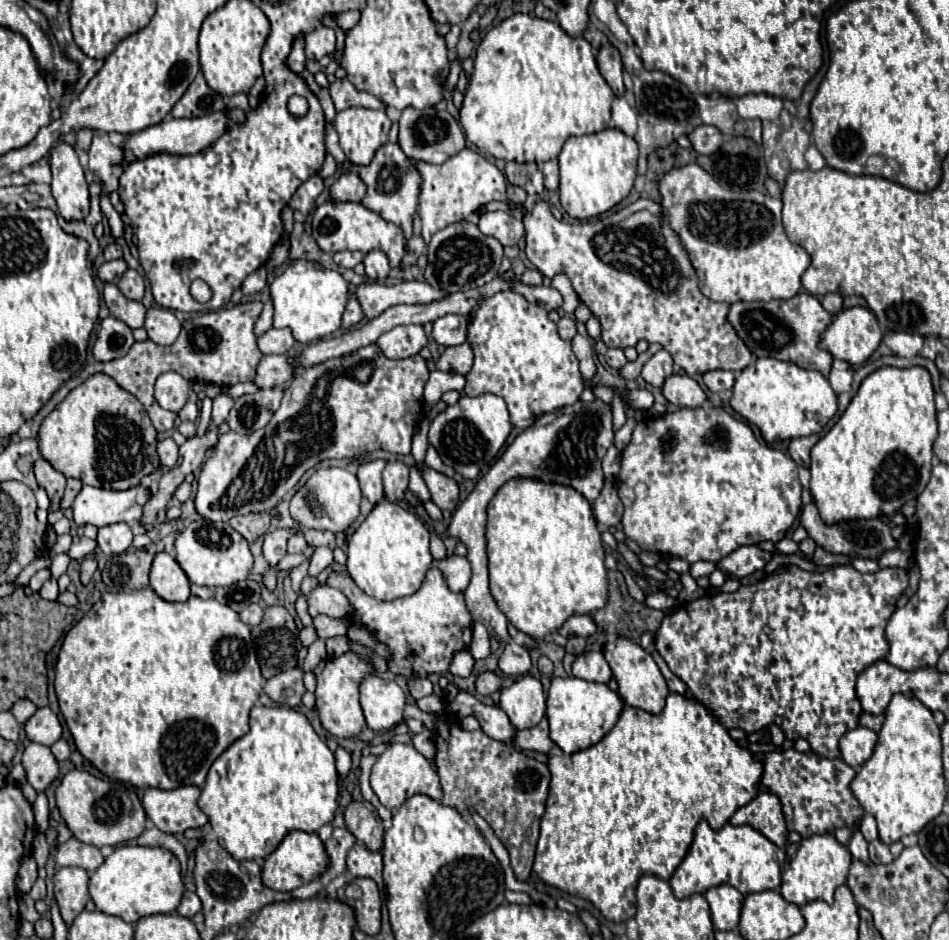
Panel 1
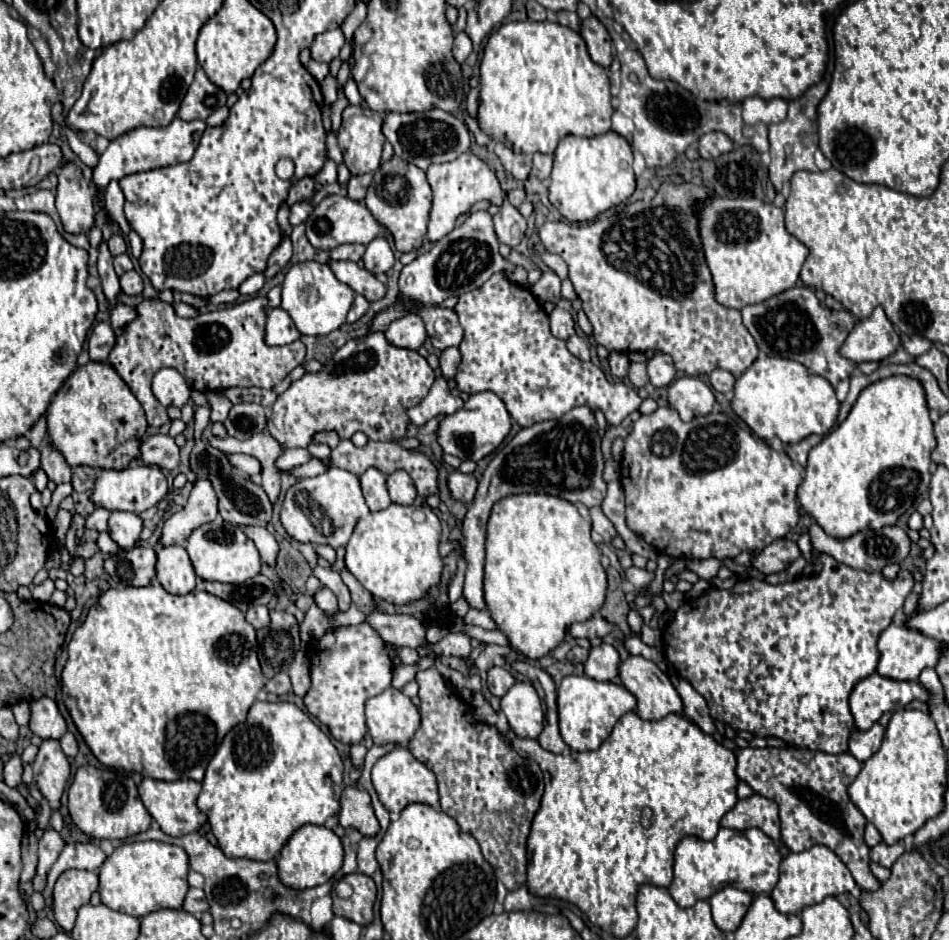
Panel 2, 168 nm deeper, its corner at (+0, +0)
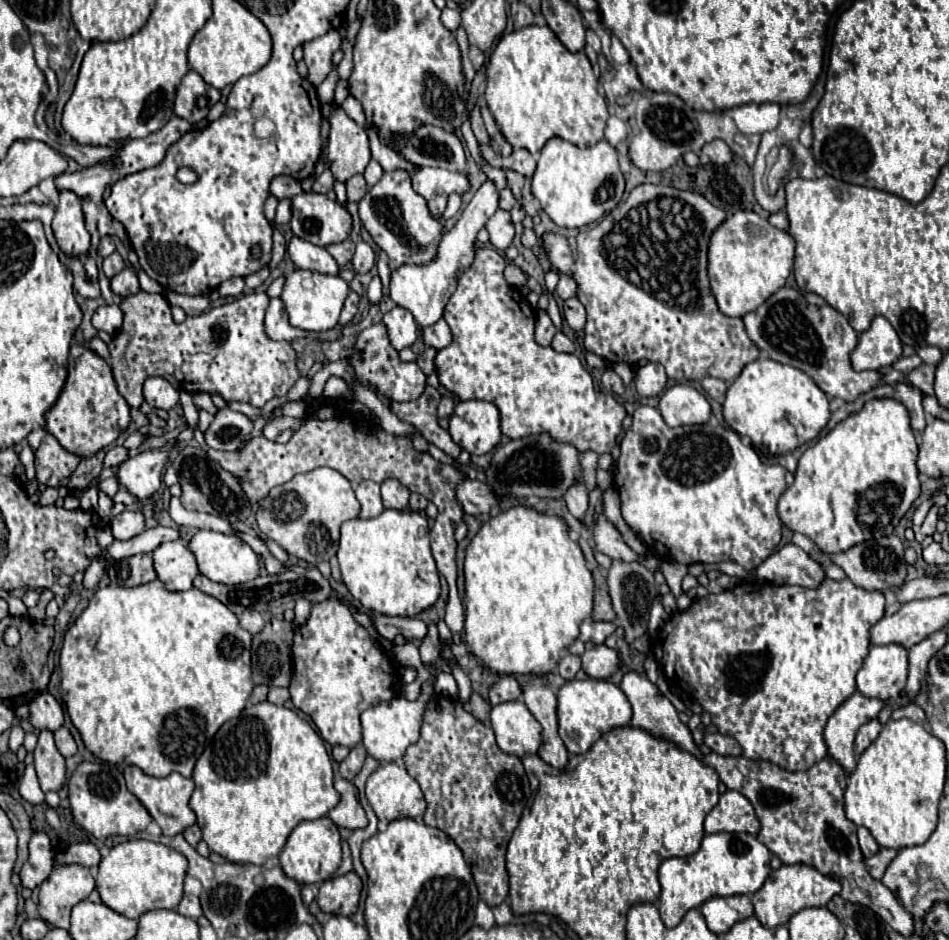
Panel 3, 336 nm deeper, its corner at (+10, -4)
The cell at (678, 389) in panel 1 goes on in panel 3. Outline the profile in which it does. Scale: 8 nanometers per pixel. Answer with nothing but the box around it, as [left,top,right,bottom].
[659,383,711,425]

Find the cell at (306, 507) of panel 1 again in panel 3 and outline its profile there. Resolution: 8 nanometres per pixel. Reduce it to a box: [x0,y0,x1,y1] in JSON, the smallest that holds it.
[257,467,361,563]

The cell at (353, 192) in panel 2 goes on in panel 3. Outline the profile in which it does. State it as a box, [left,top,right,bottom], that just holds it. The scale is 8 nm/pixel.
[347,175,367,203]

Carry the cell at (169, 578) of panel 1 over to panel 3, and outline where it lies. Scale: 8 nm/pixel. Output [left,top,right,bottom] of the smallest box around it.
[151,541,199,591]

